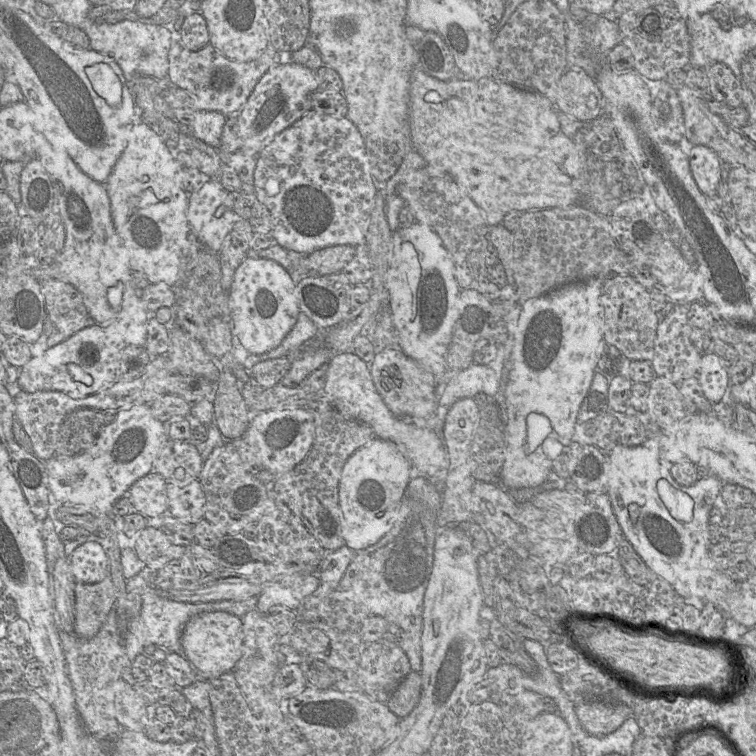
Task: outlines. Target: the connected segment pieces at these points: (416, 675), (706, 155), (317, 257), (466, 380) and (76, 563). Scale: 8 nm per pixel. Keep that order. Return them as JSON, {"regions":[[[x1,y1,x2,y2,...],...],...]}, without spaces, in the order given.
{"regions":[[[409,672,392,692,386,705,398,718,406,717,417,705,422,689,420,672]],[[693,145,688,154,692,176,704,195,714,195,722,176,722,161,704,145]],[[335,245,305,256,305,267,310,274,330,275,341,272,353,259,356,247]],[[498,345,498,352,494,360,487,365,479,365,473,363,468,368,457,372,451,379,444,384,438,384,438,406,436,414,441,420,441,428,443,430,444,422,450,408,460,399,474,398,479,393,489,396,498,396,502,387,502,373,505,365,504,345]],[[88,540,77,546,69,561,76,582,97,583,109,575,110,561,104,548,96,541]]]}

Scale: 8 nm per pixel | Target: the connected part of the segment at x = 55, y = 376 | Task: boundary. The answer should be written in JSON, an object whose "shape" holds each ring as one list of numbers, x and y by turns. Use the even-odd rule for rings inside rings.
{"shape":[[94,324,72,334,20,369,18,386,25,392,61,391,73,398,97,393,118,379,121,357,127,346,118,324]]}

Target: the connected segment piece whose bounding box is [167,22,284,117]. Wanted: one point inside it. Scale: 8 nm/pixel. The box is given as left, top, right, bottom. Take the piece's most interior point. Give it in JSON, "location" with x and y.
{"location":[217,83]}

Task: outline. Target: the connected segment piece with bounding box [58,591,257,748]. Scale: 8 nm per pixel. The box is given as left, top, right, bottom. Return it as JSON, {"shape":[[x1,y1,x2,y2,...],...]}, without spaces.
{"shape":[[156,591,149,592,138,594,142,595,141,610,128,621,127,626,120,627,119,616,113,607,99,631,90,639,81,639,73,633,58,629,66,670,81,722,86,731,101,743,108,743,110,748,114,748,113,742,123,729,144,732,147,704,135,691,133,684,123,680,123,673,124,667,133,663,146,645,156,645,152,655,153,662,164,663,168,652,185,657,181,636,190,619,202,613,218,611,242,618,257,606,257,597,241,601,186,603,171,600]]}

